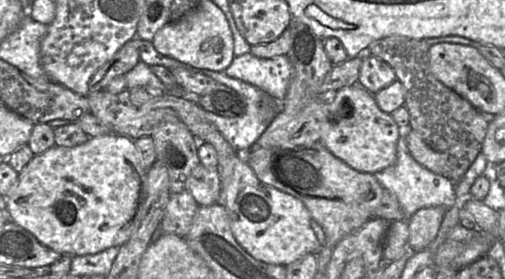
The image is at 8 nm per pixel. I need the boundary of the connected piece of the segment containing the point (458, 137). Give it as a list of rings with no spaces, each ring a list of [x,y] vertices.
[[[389,36],[372,42],[365,54],[389,64],[405,89],[404,105],[409,111],[409,126],[446,159],[448,178],[457,183],[481,152],[489,123],[466,99],[435,78],[430,70],[429,49],[425,40]]]

